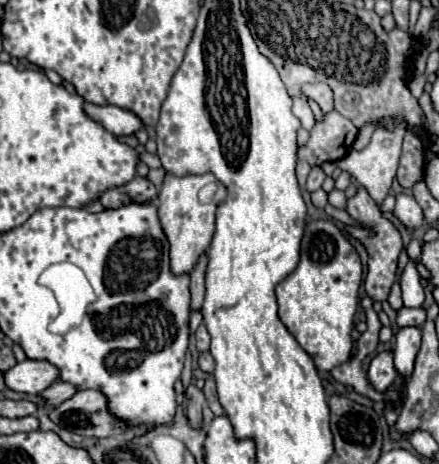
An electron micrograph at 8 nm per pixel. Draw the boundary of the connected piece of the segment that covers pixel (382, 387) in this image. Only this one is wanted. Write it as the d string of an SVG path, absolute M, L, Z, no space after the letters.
M381 352L377 354L371 364L369 364L369 382L371 386L377 390L377 392L385 392L393 380L397 378L397 372L395 372L395 366L393 366L393 354L391 352Z

